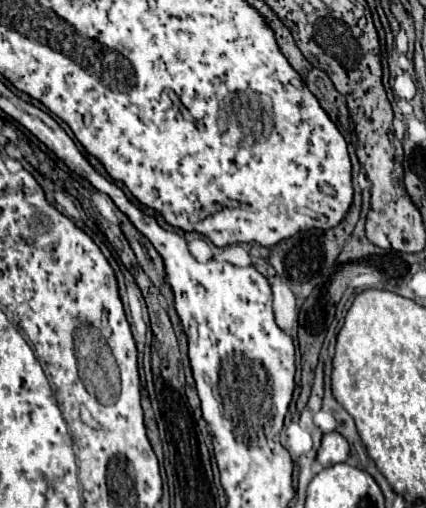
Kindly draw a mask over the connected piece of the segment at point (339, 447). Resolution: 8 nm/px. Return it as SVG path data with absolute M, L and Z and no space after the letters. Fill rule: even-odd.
M325 433L321 447L317 451L317 461L323 467L331 467L335 463L343 463L349 457L349 443L339 433Z

